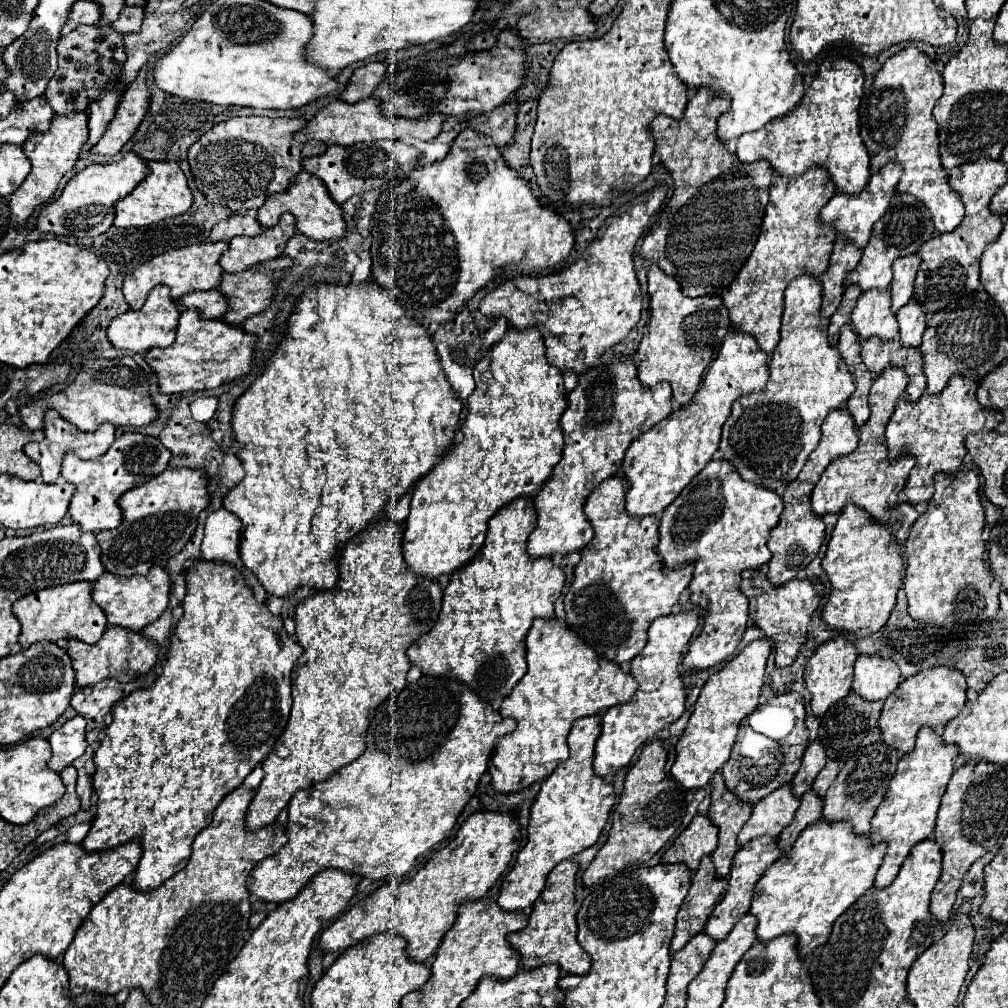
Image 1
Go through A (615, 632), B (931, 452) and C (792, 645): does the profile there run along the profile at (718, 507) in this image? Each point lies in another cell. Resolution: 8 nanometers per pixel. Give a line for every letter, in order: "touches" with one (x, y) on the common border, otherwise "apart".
A: touches (661, 557)
B: apart
C: touches (742, 592)

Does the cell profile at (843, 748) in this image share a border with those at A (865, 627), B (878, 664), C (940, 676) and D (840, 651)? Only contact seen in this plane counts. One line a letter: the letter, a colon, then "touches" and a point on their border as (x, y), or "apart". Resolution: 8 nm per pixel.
A: apart
B: touches (865, 700)
C: touches (878, 720)
D: touches (835, 703)

